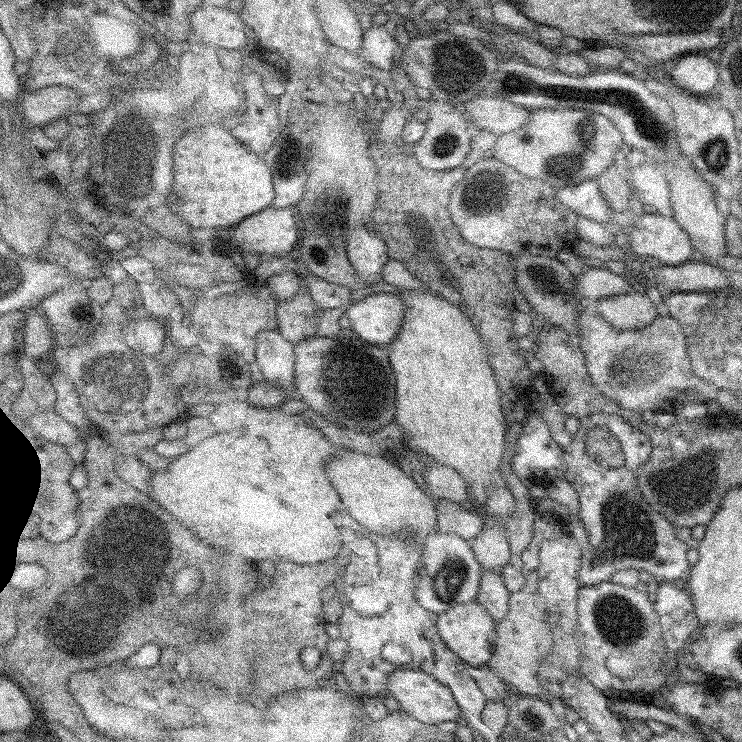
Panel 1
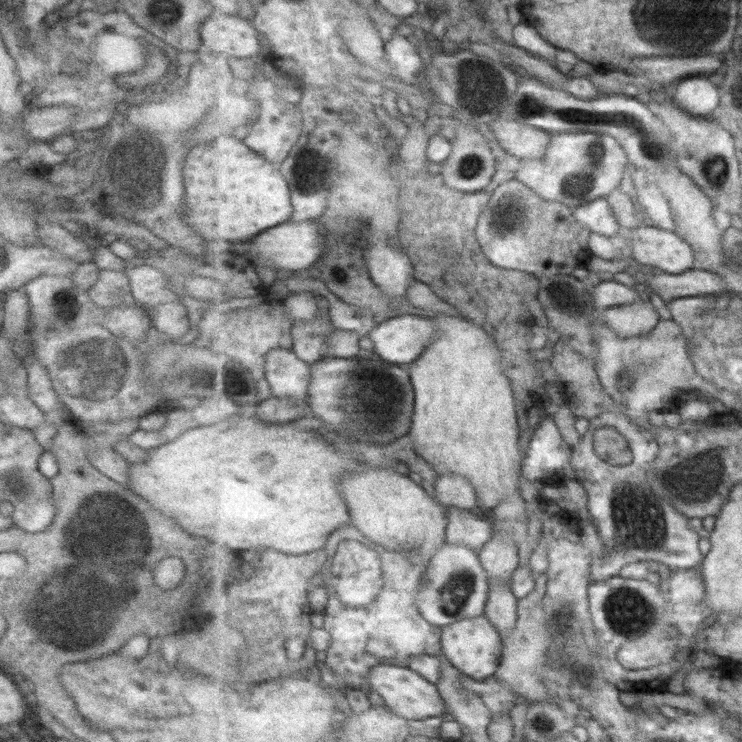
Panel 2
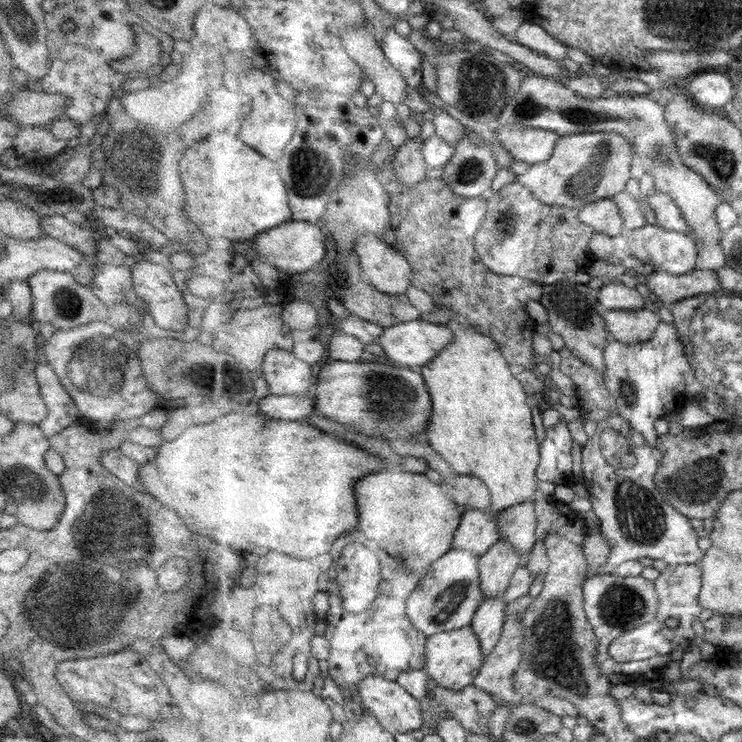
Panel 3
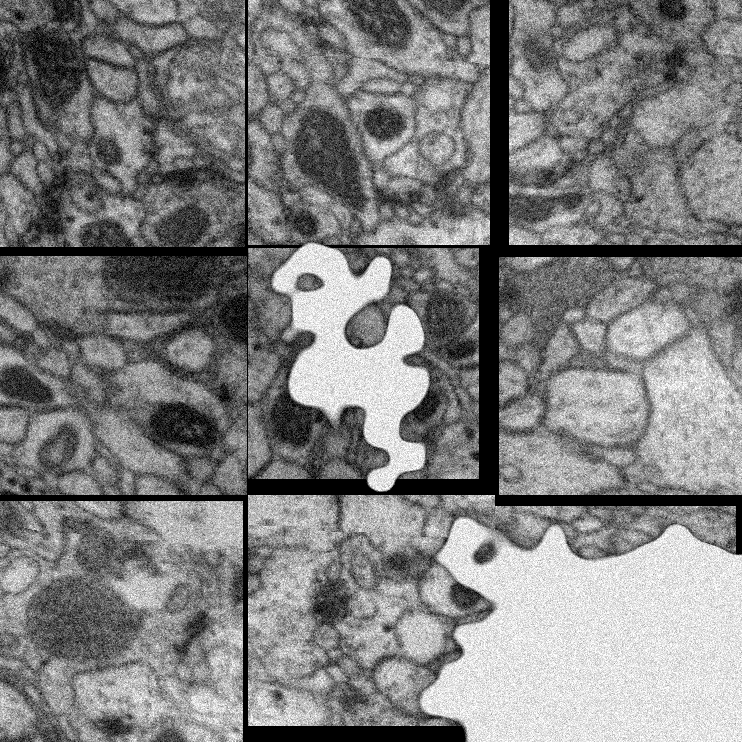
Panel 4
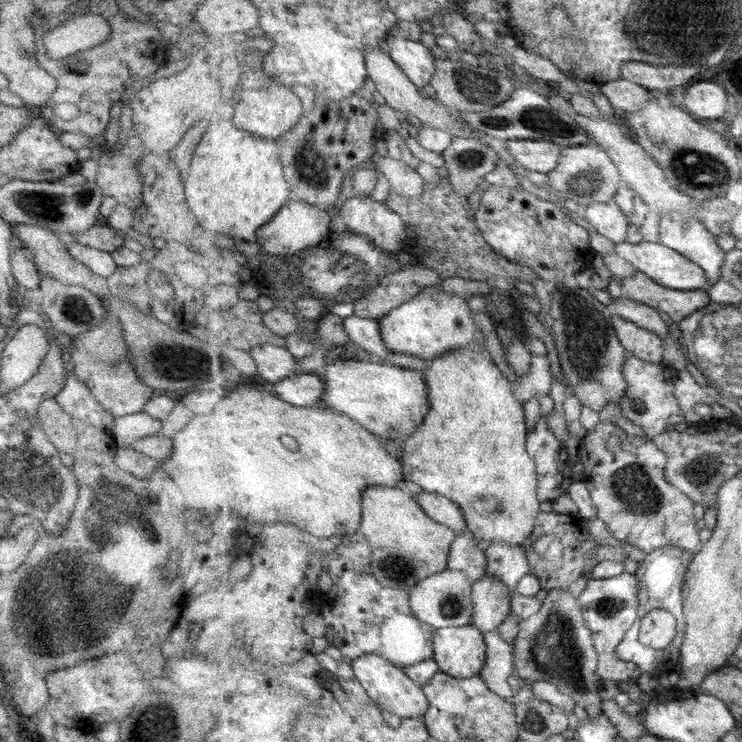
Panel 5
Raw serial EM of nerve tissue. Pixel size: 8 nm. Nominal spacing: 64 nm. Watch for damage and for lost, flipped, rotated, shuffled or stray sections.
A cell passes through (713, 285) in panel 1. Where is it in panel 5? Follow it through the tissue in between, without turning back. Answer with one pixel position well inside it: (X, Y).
(678, 304)

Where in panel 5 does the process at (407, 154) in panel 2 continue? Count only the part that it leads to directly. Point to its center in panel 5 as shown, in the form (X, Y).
(404, 180)

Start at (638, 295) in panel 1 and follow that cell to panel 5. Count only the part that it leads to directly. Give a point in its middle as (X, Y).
(641, 342)

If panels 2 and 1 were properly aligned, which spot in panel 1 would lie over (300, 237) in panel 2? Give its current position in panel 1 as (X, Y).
(282, 221)

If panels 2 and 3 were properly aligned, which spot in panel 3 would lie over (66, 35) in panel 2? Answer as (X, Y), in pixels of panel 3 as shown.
(63, 20)

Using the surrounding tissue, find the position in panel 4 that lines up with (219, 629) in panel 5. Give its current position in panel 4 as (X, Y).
(225, 661)

